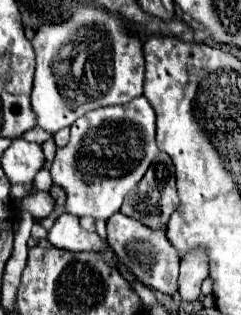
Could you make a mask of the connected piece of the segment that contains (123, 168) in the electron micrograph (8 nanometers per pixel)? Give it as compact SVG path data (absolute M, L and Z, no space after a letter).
M144 96L122 106L92 110L76 120L70 128L70 142L58 148L50 168L52 180L68 194L68 214L104 220L116 214L124 196L136 188L158 152L154 134L156 116Z

